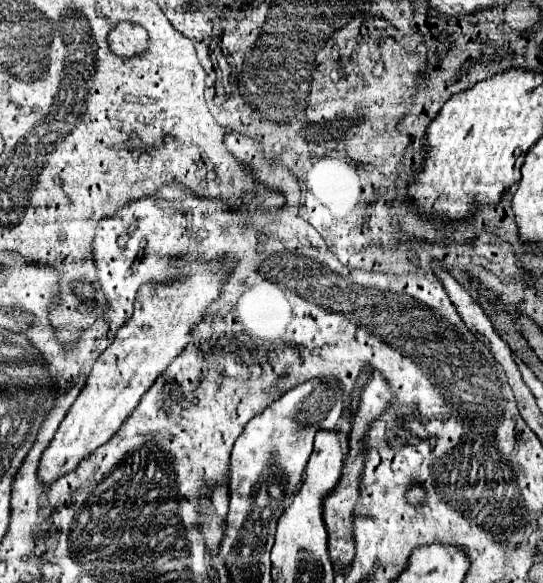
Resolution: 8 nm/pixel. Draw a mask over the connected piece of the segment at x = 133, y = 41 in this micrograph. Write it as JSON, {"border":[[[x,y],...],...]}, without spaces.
{"border":[[[118,22],[108,32],[108,48],[122,58],[142,56],[148,50],[148,30],[134,22]]]}

